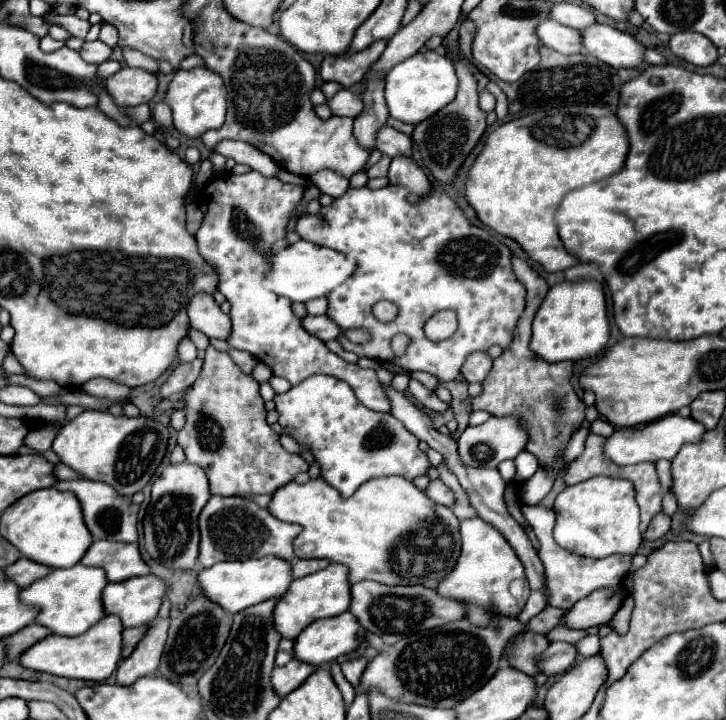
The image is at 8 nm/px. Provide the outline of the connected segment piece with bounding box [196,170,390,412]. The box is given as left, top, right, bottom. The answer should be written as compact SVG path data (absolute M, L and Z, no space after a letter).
M254 170L246 174L220 174L198 194L198 208L206 212L196 234L198 252L218 272L218 290L232 302L232 334L226 342L236 350L250 352L256 360L268 364L276 376L286 378L292 386L312 374L328 374L350 384L356 398L366 408L390 412L388 396L384 394L376 372L372 368L362 370L360 366L332 354L322 340L302 328L300 320L292 314L292 302L266 288L264 274L268 260L272 260L272 254L288 246L284 236L286 224L300 198L300 186L284 184L278 178L264 178Z

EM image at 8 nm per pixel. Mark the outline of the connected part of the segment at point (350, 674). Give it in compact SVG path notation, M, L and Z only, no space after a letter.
M356 658L356 660L348 660L348 662L342 664L342 672L344 672L346 680L348 680L354 688L360 686L360 674L364 672L364 666L366 666L366 664L368 664L366 658Z

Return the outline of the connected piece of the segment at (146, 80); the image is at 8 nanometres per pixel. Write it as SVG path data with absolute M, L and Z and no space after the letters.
M124 66L106 80L106 90L120 108L138 106L154 98L158 90L158 78L148 70Z

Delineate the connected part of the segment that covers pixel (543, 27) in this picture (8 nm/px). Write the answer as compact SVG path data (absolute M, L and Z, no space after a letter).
M544 20L538 28L536 34L540 42L560 54L578 54L582 52L582 42L580 34L574 28L568 28L564 24L558 24L556 20Z

